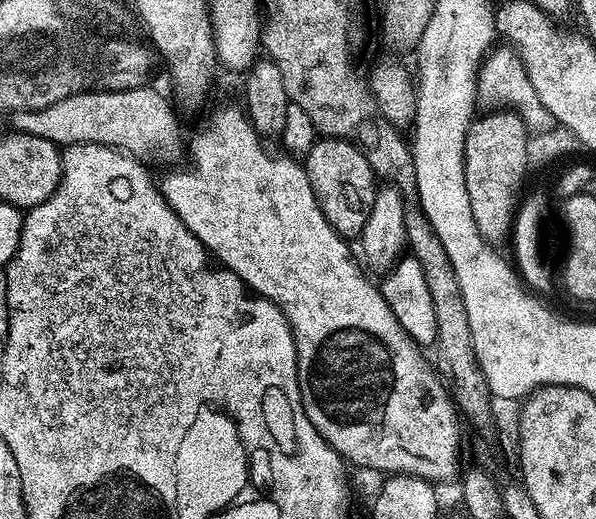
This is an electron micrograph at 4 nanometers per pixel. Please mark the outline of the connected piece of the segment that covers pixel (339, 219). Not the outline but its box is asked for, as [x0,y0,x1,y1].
[303,138,379,237]

